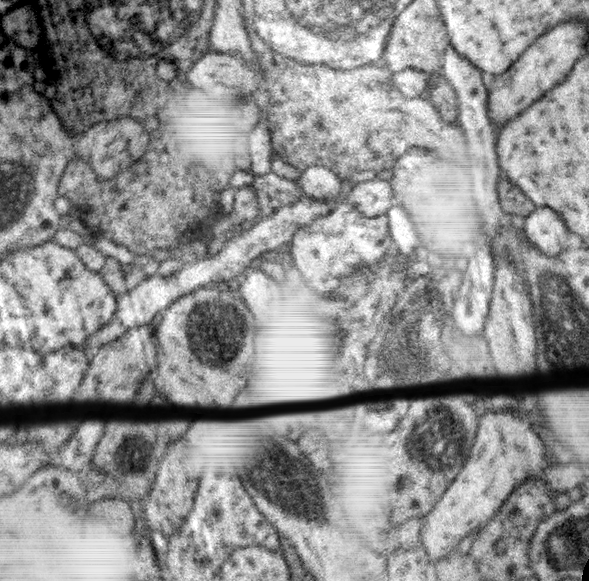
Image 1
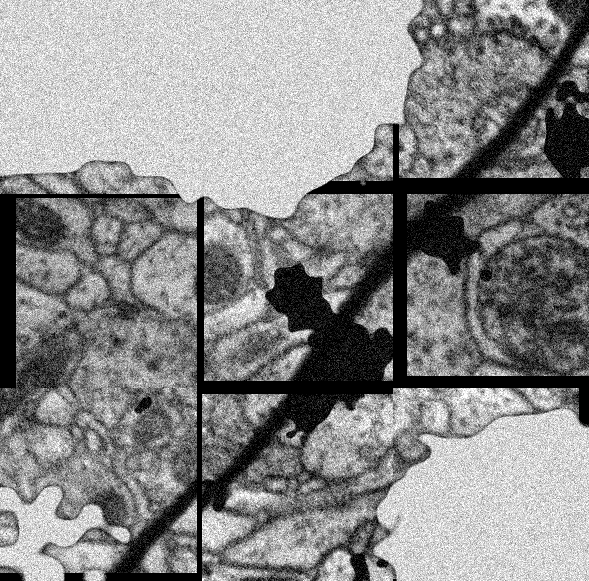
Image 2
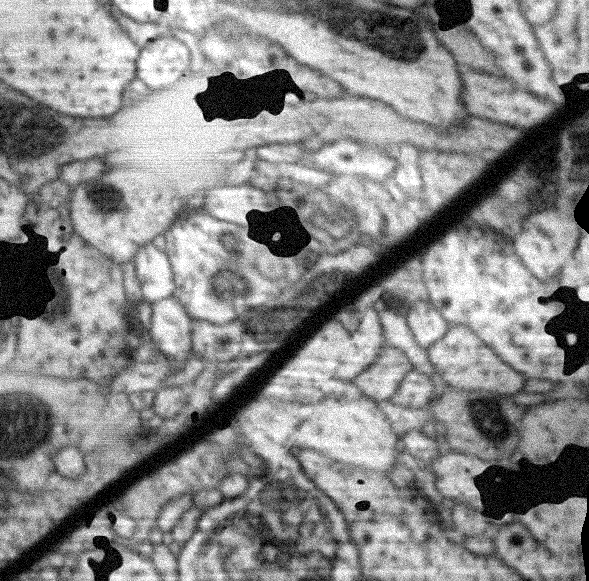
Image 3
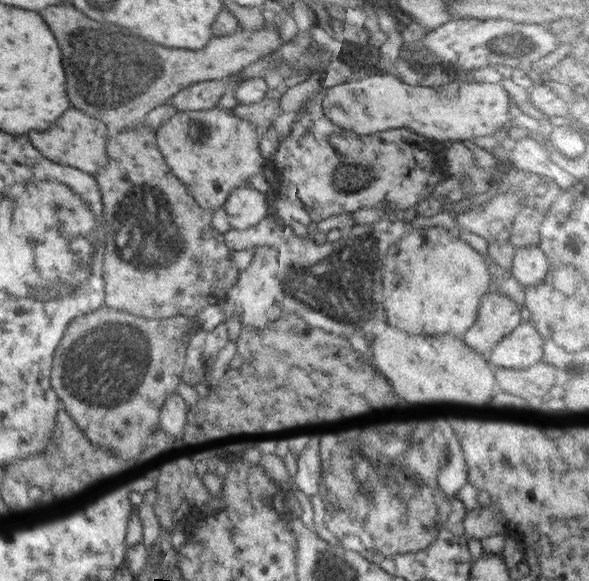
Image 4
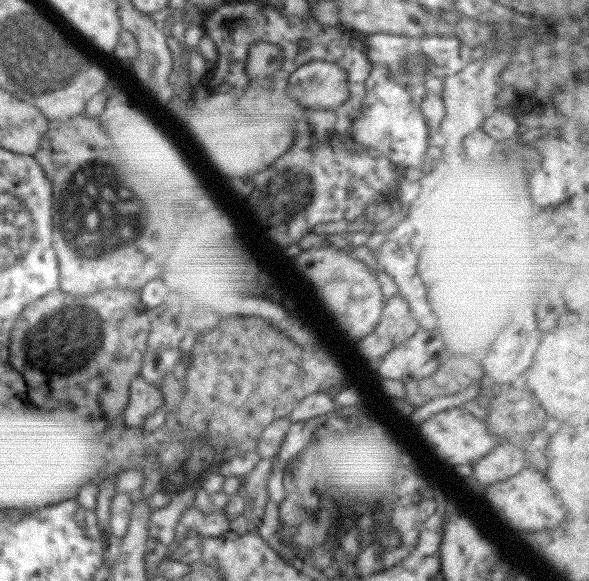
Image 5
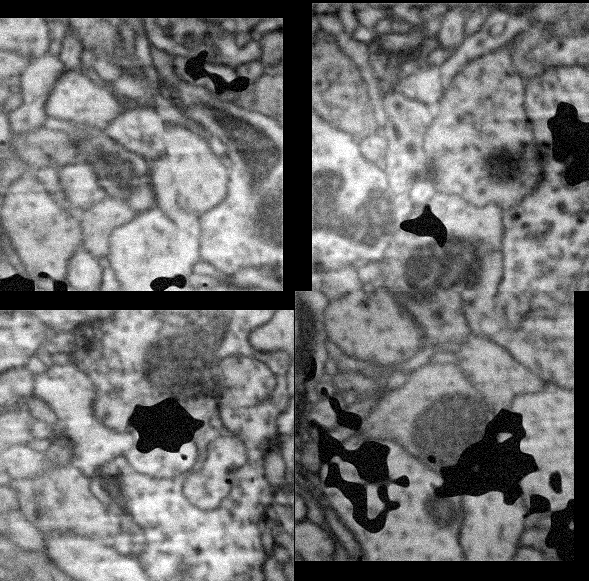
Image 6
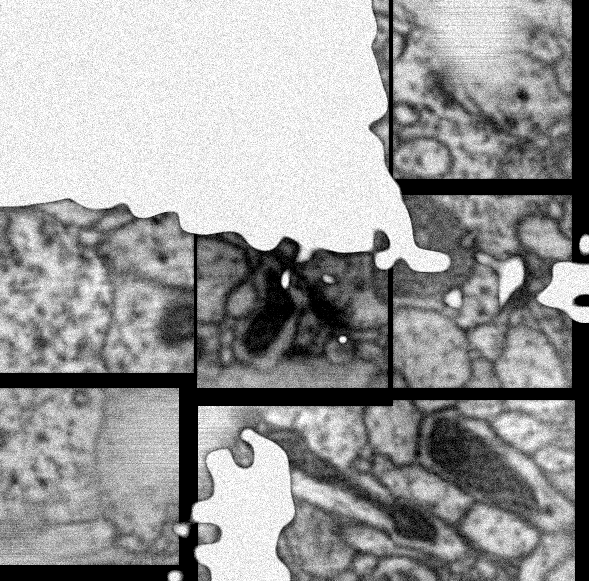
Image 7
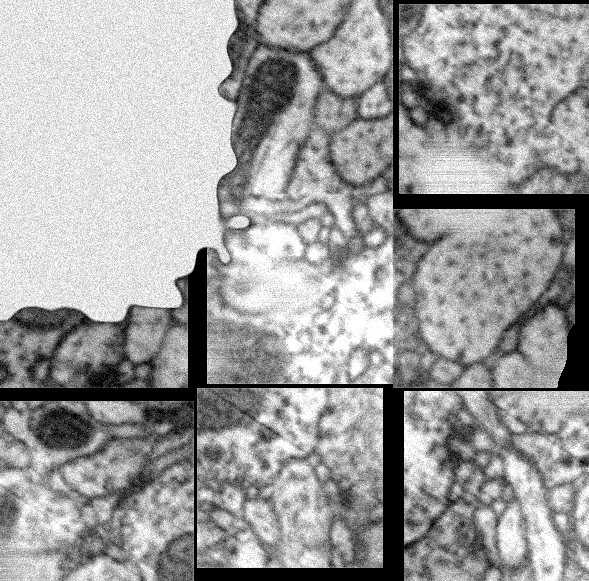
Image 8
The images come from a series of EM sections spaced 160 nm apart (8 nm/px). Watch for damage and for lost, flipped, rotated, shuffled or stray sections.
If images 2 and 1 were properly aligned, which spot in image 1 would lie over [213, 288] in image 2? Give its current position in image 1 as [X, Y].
[237, 339]

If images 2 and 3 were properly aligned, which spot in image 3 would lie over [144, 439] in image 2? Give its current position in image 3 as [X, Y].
[381, 241]

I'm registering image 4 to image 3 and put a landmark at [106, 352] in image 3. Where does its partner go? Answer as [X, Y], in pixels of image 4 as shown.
[195, 284]

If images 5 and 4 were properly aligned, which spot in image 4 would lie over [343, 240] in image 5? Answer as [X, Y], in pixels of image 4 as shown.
[450, 210]

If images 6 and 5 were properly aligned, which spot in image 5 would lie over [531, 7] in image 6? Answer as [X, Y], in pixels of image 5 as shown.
[52, 514]

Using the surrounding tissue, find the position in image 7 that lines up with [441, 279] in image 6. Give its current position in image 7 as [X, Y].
[172, 306]

